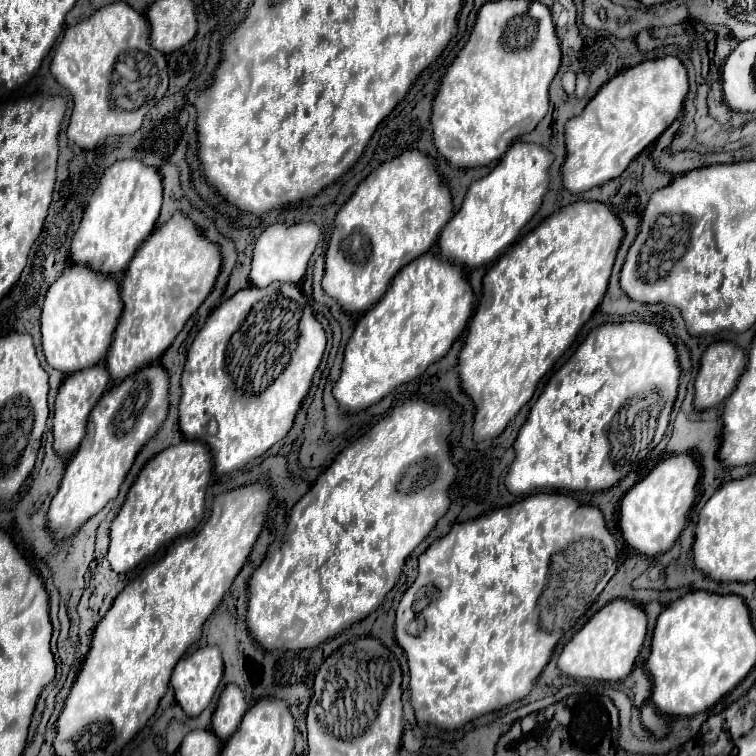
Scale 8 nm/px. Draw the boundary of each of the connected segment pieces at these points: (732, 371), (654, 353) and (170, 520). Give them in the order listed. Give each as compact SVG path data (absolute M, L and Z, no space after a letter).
M725 340L711 344L701 356L701 368L695 380L695 408L709 410L723 404L731 396L733 388L737 386L737 380L745 372L745 366L747 366L745 352L737 344L725 342Z
M621 322L593 328L575 354L551 376L531 406L529 418L515 440L515 460L507 474L507 488L515 496L537 490L601 492L627 476L629 466L641 462L663 438L679 388L681 366L667 332L651 322Z
M183 440L177 446L169 446L167 450L159 452L151 458L145 468L139 472L135 484L129 488L127 500L115 520L111 522L111 544L109 544L109 564L115 572L129 572L133 570L143 558L150 558L161 548L167 548L171 541L186 535L203 520L205 512L205 490L211 480L211 454L207 448L197 440Z

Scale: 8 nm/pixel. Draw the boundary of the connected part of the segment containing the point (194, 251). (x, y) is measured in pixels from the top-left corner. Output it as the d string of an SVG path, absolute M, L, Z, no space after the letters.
M175 212L171 220L161 224L139 246L121 284L123 316L107 354L107 370L115 384L161 358L189 316L209 296L219 276L221 262L219 246L205 240L183 212Z

